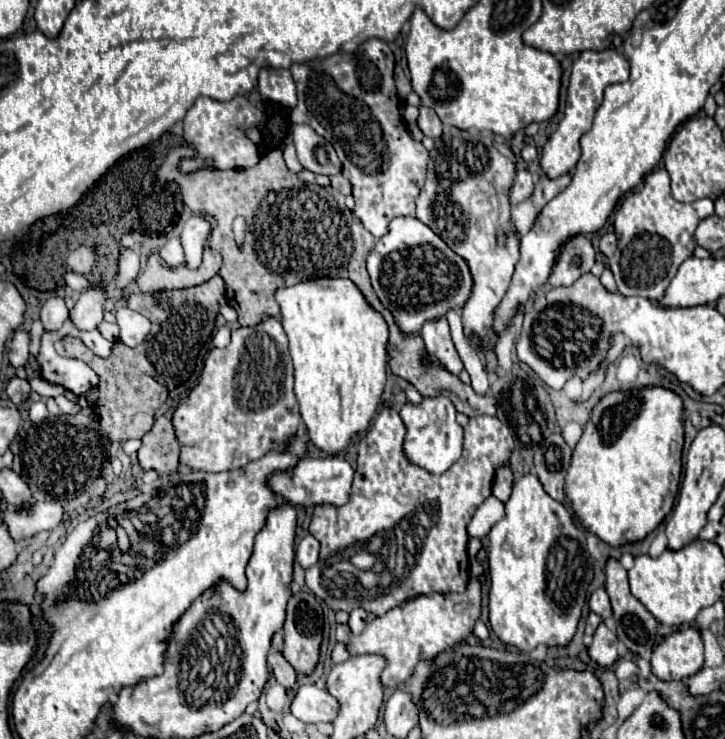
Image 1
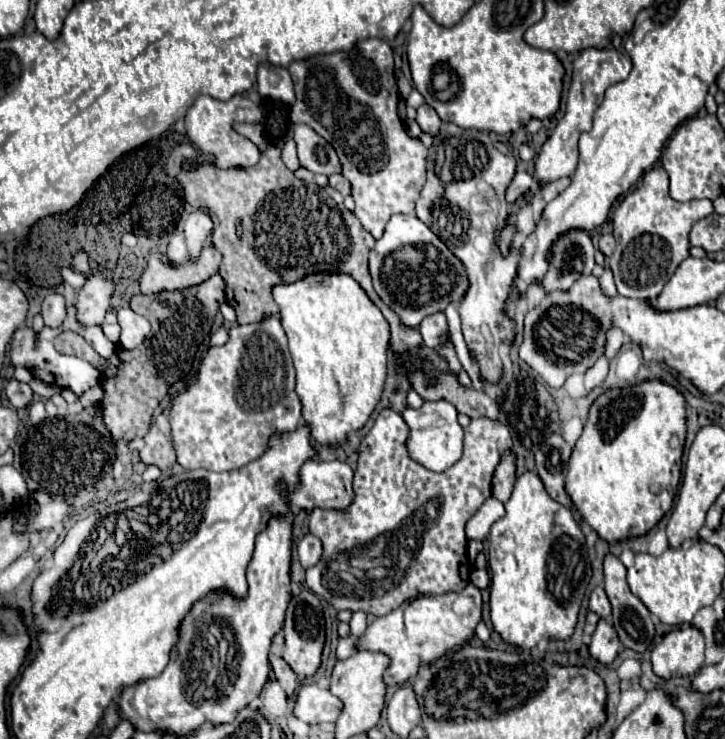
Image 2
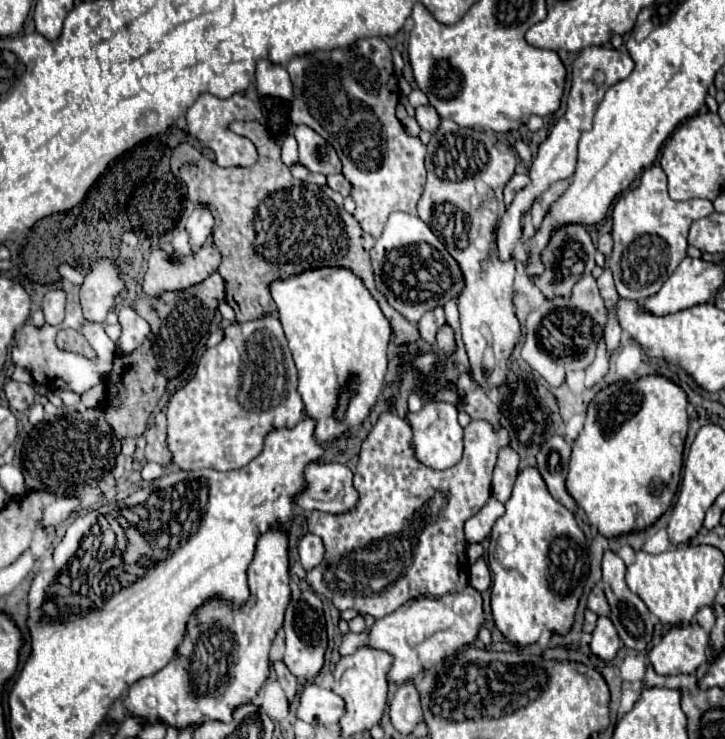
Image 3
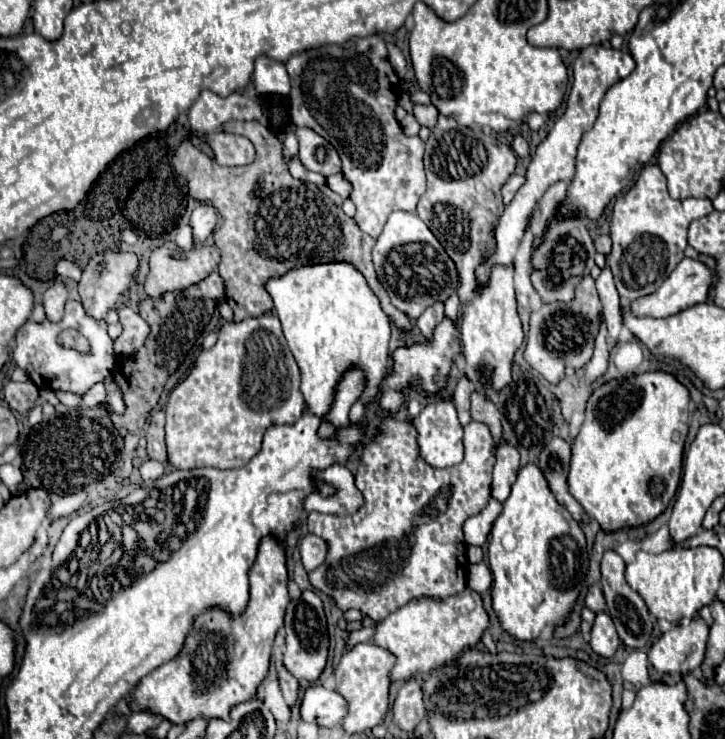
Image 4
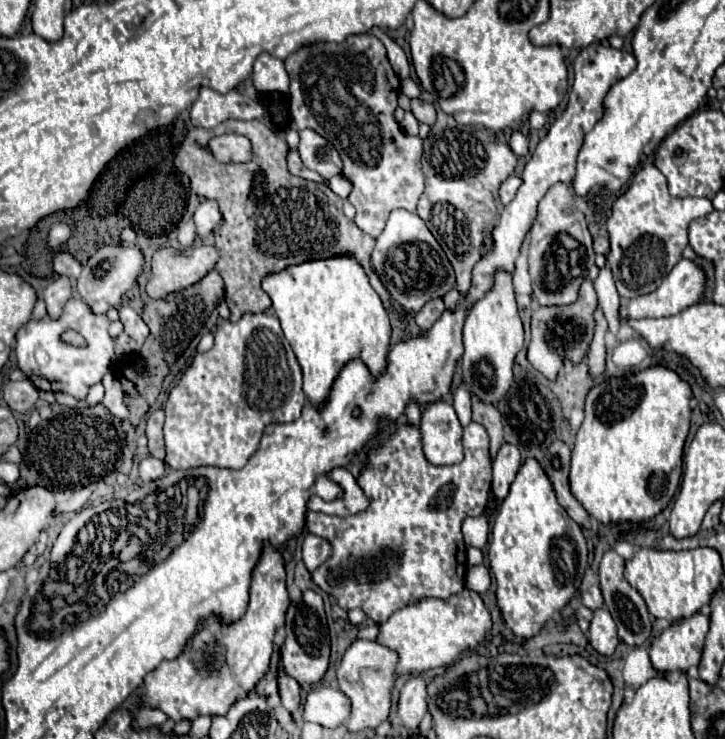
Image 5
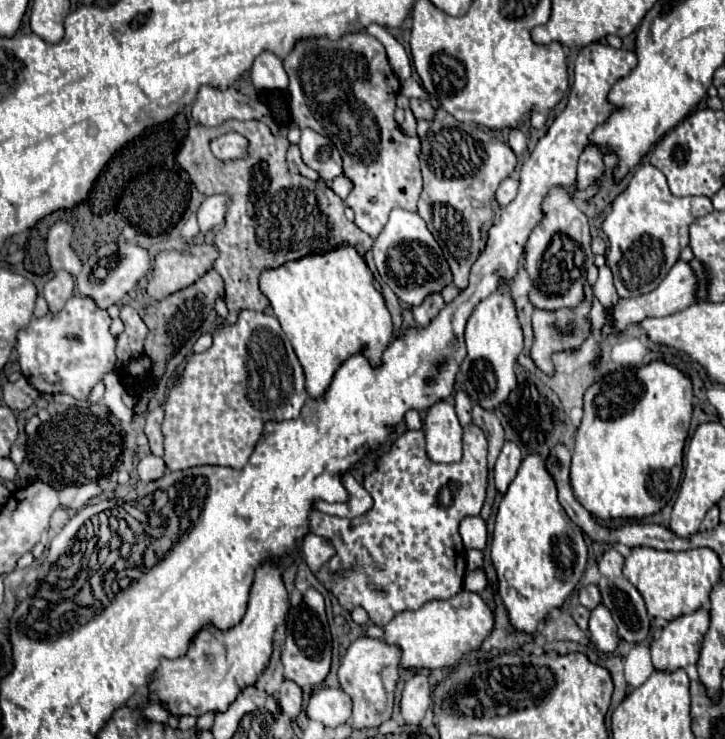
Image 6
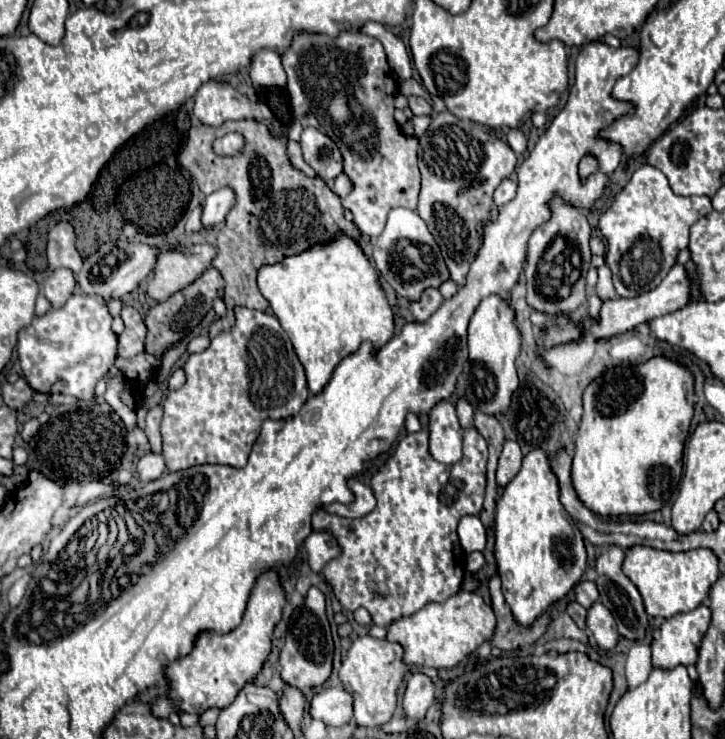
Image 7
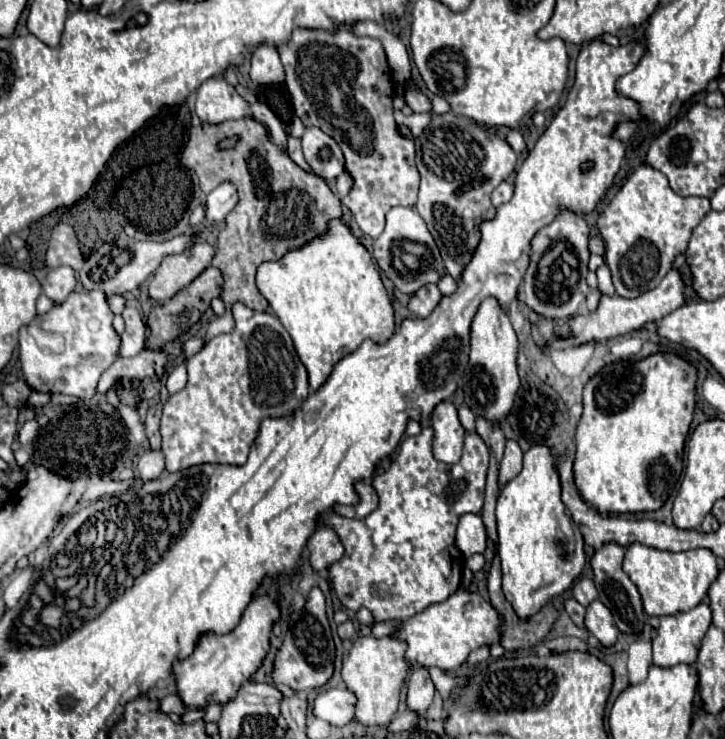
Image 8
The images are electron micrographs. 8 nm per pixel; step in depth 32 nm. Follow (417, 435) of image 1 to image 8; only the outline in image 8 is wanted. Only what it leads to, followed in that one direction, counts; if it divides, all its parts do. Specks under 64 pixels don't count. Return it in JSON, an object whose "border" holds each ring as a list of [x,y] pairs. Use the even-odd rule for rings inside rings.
{"border":[[[440,402],[432,412],[434,430],[434,456],[440,462],[456,464],[462,456],[464,428],[458,420],[458,410],[452,402]]]}

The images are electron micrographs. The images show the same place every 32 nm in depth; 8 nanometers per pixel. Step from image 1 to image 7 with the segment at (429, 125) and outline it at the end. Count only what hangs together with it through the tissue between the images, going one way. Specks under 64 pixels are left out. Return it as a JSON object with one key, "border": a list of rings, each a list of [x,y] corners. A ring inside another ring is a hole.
{"border":[[[408,96],[408,106],[414,114],[432,114],[432,104],[422,96]]]}

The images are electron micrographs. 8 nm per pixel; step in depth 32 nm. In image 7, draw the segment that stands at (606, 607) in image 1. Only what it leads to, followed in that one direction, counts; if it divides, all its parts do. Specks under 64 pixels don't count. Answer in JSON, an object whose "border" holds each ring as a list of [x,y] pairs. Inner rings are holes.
{"border":[[[580,580],[574,586],[574,594],[576,594],[578,604],[582,604],[584,608],[590,608],[598,600],[598,590],[596,590],[594,582],[590,582],[590,580]]]}

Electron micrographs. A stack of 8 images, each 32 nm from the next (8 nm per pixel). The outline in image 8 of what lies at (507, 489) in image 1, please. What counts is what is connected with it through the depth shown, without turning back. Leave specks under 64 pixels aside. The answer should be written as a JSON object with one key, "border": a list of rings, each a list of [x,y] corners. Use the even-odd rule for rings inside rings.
{"border":[[[508,440],[504,458],[500,462],[500,476],[498,476],[500,484],[506,484],[508,480],[516,478],[520,474],[520,470],[522,470],[522,450],[516,442]]]}

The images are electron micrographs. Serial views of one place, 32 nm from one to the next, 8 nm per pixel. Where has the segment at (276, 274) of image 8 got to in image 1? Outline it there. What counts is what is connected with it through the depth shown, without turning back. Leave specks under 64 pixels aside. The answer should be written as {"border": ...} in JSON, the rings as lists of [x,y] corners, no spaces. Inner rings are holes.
{"border":[[[310,278],[296,286],[276,290],[276,302],[282,310],[282,326],[290,340],[290,356],[294,362],[294,394],[300,402],[300,414],[312,444],[324,452],[336,454],[352,444],[352,436],[366,430],[376,412],[388,366],[388,324],[376,312],[358,286],[348,278]]]}

